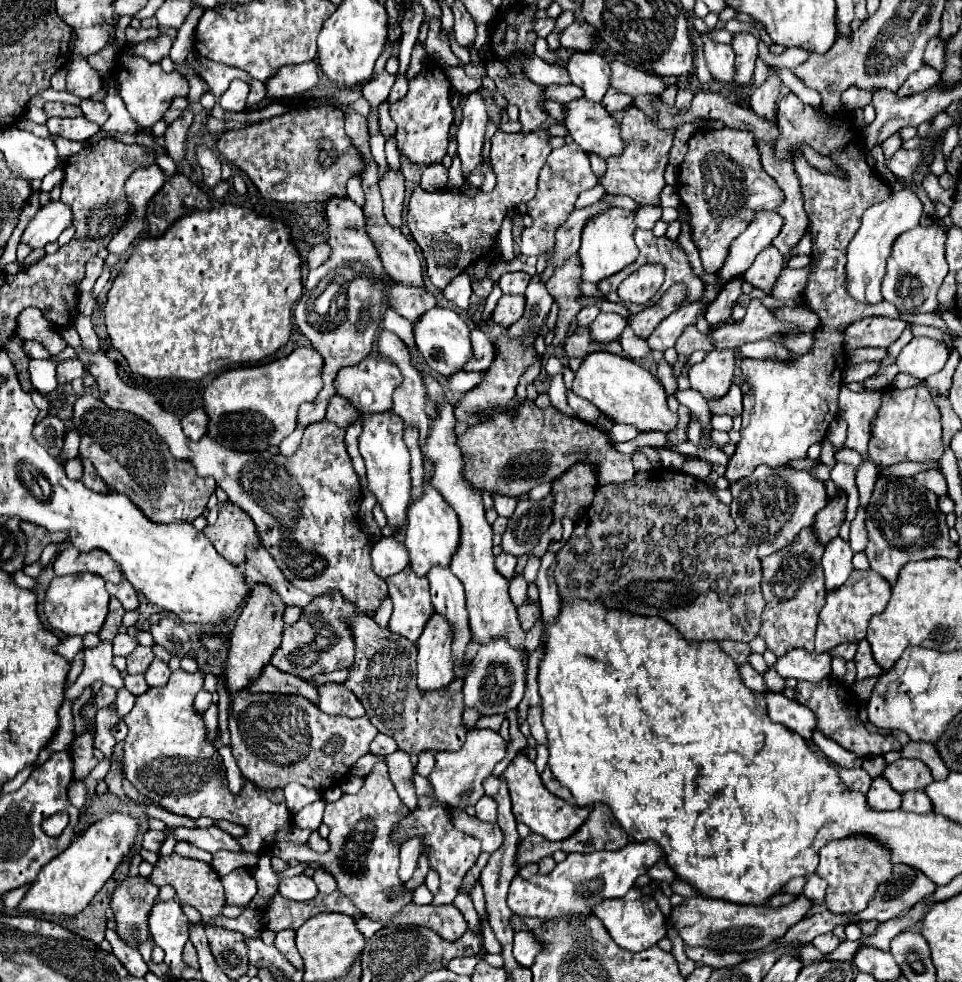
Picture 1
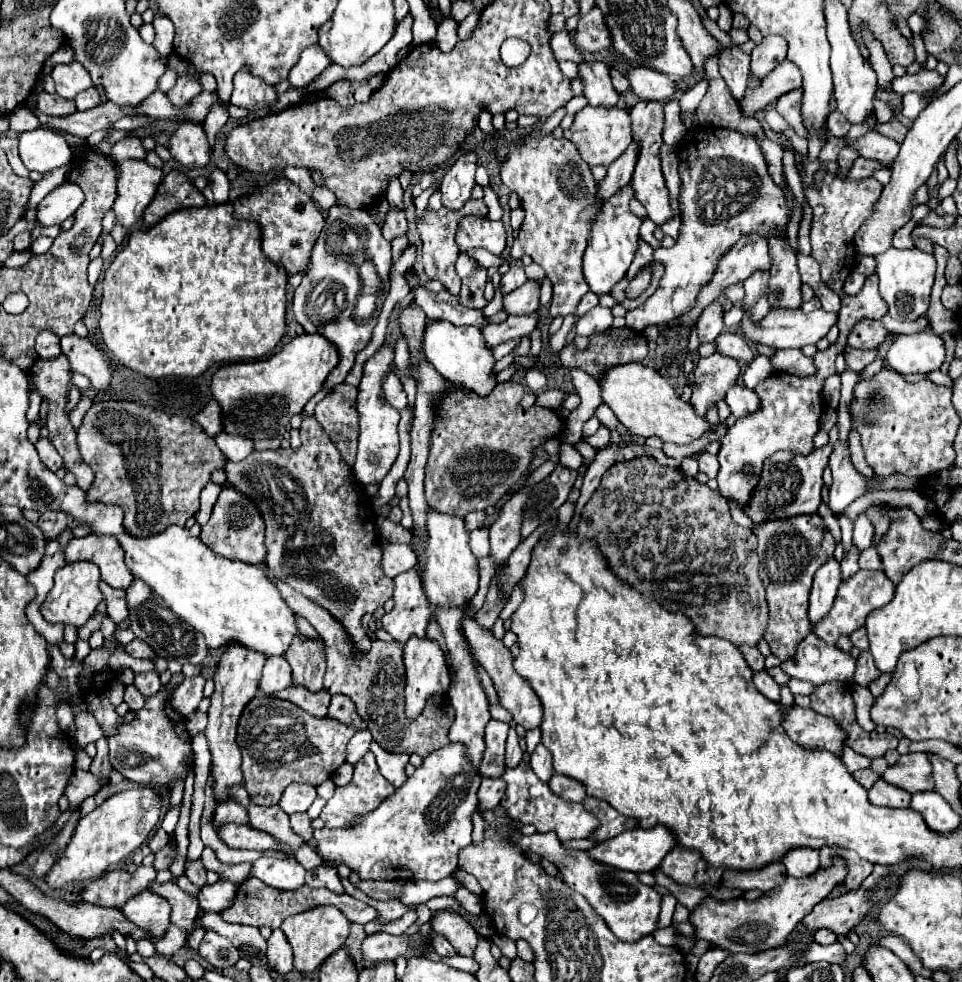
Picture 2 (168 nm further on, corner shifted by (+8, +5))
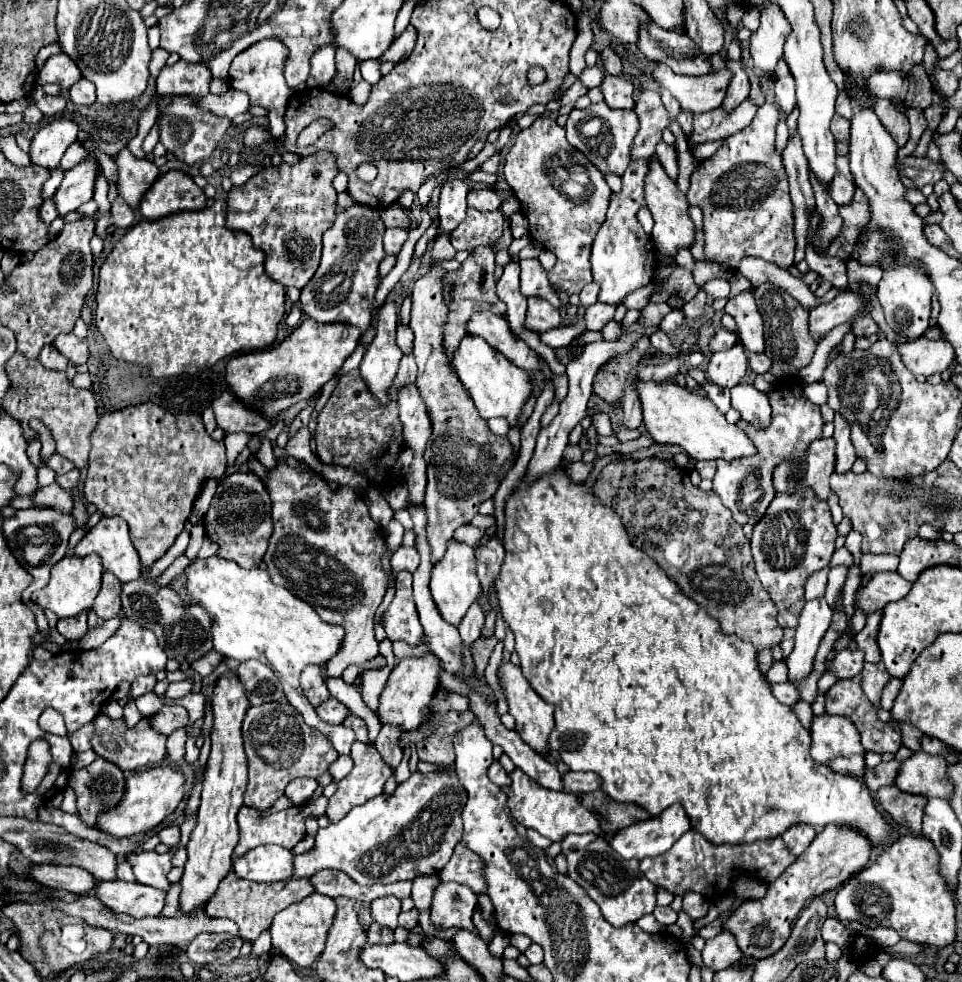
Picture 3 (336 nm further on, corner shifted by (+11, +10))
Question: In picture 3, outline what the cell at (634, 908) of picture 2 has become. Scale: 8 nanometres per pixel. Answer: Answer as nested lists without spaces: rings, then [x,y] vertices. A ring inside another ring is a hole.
[[[567,834],[561,840],[561,854],[567,858],[567,876],[575,880],[601,908],[605,920],[617,928],[637,922],[655,908],[655,884],[639,870],[637,860],[623,860],[603,836]]]

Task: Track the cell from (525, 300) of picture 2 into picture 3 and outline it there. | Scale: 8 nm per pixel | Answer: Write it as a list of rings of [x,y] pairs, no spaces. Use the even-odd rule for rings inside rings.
[[[519,260],[521,264],[521,292],[523,296],[537,296],[551,302],[555,308],[561,308],[561,300],[547,280],[547,272],[539,260]]]

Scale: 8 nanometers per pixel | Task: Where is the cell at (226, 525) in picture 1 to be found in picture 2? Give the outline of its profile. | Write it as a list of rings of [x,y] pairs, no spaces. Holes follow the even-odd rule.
[[[232,487],[222,489],[210,521],[202,527],[200,539],[206,547],[210,547],[214,553],[238,561],[246,561],[250,565],[260,565],[264,563],[266,547],[264,547],[264,521],[262,513],[258,513],[258,507],[244,495],[238,493]]]

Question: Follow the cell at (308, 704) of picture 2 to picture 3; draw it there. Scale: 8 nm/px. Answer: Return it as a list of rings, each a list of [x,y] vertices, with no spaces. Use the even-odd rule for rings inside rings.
[[[331,698],[331,700],[325,700],[323,704],[319,704],[315,708],[317,716],[323,720],[323,722],[329,722],[329,724],[343,724],[345,716],[349,714],[349,710],[337,700],[337,698]]]

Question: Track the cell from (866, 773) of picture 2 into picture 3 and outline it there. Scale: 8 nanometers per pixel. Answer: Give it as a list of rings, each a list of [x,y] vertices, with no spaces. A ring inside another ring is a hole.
[[[891,760],[891,762],[881,762],[879,766],[875,768],[865,768],[865,774],[863,774],[863,782],[869,790],[879,790],[883,786],[889,786],[893,784],[895,780],[895,772],[899,768],[899,762],[897,760]]]

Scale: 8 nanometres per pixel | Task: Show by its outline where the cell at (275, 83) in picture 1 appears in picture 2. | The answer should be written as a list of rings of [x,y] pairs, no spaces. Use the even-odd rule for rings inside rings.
[[[312,45],[308,49],[302,51],[300,55],[300,61],[294,65],[294,69],[290,71],[290,77],[288,81],[294,85],[294,87],[308,87],[314,79],[320,77],[320,73],[330,67],[332,61],[330,57],[326,57],[326,53],[322,53],[322,47],[320,45]]]

